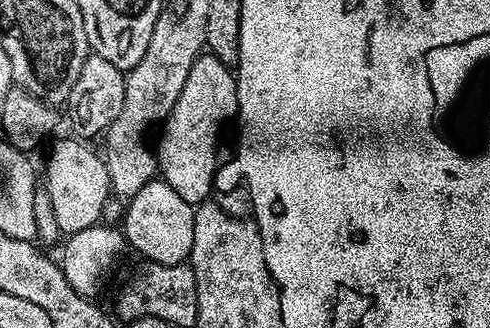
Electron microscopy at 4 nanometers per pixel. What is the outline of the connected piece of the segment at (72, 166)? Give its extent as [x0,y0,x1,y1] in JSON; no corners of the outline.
[44,138,111,235]

